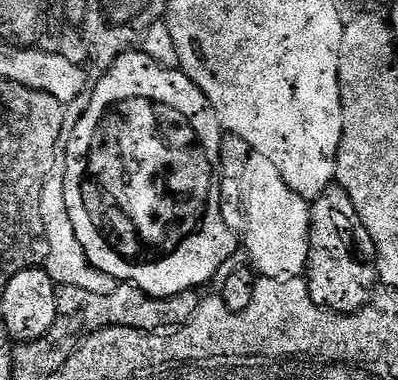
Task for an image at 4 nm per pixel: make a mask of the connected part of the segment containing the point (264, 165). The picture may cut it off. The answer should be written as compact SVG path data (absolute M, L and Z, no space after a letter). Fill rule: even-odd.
M224 133L221 144L222 173L235 181L239 198L243 201L243 214L247 217L247 235L242 235L241 246L247 249L250 265L262 277L273 280L303 278L311 251L311 207L285 184L277 164L261 156L241 136Z

